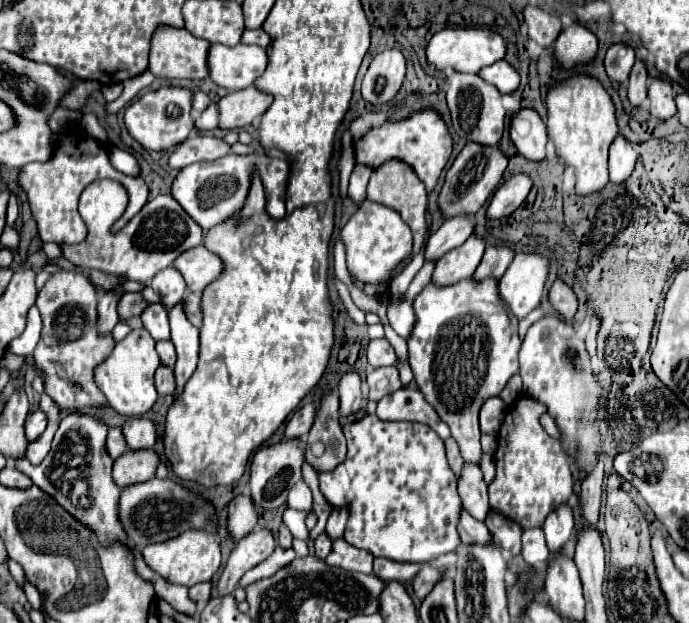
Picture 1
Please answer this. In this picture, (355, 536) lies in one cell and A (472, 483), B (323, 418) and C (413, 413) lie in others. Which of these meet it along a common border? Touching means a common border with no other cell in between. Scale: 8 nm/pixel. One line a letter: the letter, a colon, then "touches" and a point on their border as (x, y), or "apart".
A: touches (458, 492)
B: touches (345, 454)
C: touches (411, 421)

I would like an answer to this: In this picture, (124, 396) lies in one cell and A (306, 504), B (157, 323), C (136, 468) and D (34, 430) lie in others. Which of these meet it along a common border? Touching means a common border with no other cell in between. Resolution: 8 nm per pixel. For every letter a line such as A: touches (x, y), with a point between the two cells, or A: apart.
A: apart
B: touches (149, 333)
C: apart
D: apart

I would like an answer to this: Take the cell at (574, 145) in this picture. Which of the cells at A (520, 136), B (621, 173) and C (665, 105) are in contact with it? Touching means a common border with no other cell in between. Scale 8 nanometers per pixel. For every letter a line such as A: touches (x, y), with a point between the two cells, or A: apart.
A: touches (545, 126)
B: touches (607, 156)
C: apart

